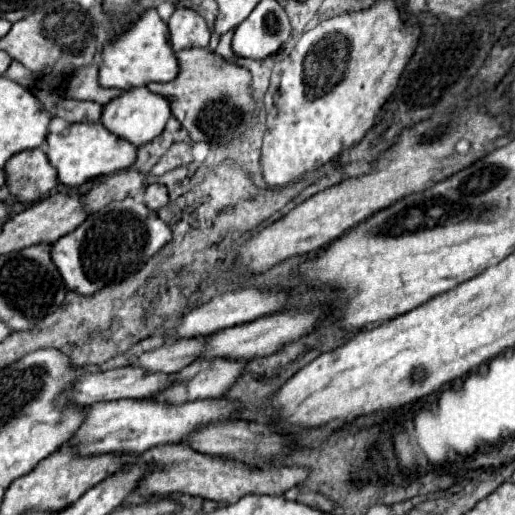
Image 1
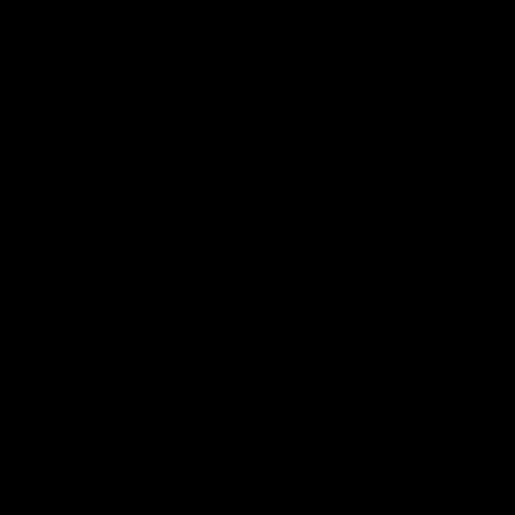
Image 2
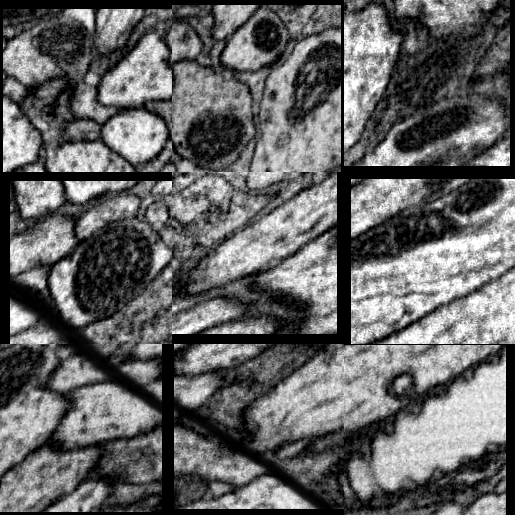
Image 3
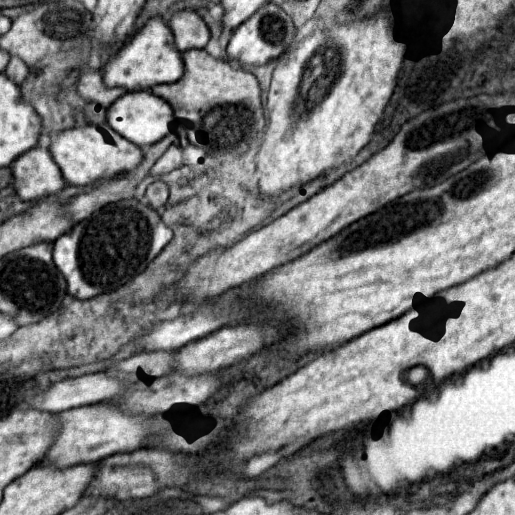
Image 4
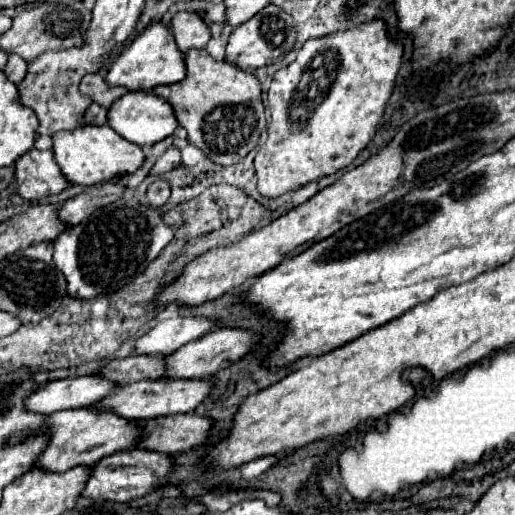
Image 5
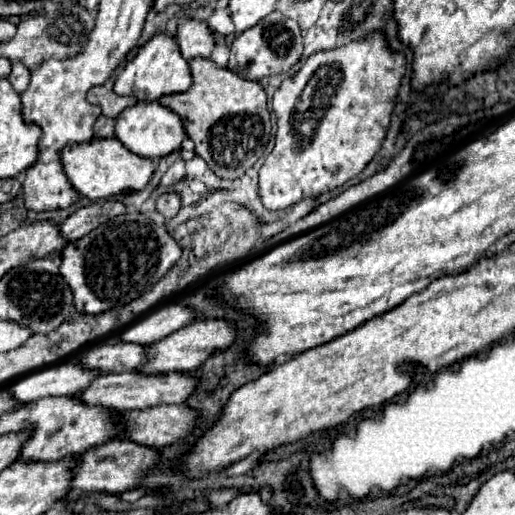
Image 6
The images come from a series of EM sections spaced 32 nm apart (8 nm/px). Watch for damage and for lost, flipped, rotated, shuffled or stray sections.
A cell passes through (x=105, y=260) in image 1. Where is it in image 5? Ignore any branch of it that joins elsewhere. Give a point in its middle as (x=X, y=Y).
(x=111, y=249)

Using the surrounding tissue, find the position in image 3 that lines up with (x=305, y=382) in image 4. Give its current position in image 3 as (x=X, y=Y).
(x=300, y=385)

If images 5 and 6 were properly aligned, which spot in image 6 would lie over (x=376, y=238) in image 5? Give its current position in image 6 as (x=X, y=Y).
(x=370, y=226)

